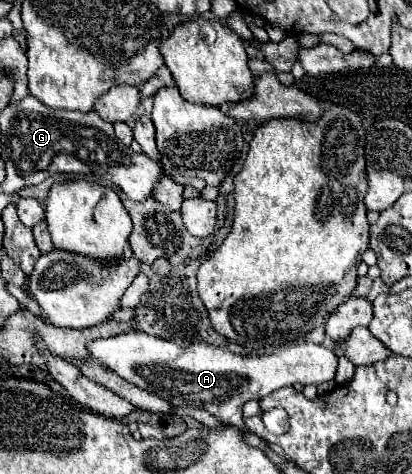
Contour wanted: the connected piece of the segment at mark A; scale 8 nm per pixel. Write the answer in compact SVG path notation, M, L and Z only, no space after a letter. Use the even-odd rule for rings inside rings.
M131 332L103 340L95 340L89 346L91 356L103 366L111 368L123 380L139 386L141 390L159 394L173 406L203 408L219 422L243 428L241 408L249 400L261 400L267 394L293 386L293 384L321 384L333 380L337 372L337 358L323 344L298 344L274 348L275 353L241 356L229 350L209 346L203 342L187 348L175 342L145 334Z

